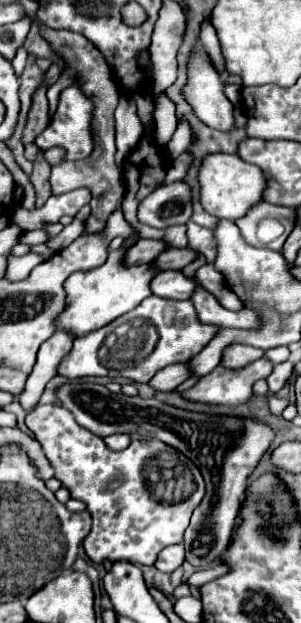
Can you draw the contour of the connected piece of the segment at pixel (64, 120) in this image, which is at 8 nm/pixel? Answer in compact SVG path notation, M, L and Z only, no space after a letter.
M67 87L61 91L59 109L49 127L35 139L39 149L61 145L67 149L67 159L85 159L93 151L91 141L91 111L93 103L77 89Z

